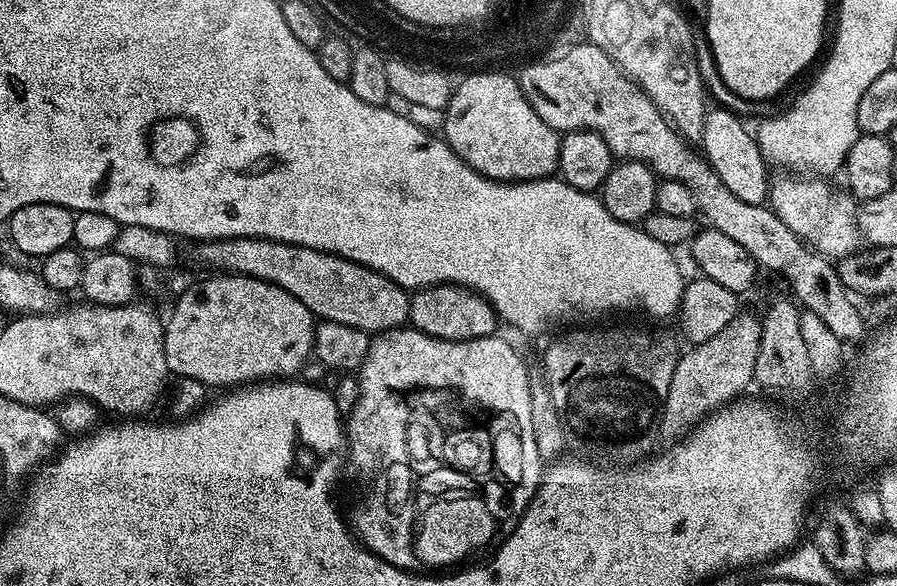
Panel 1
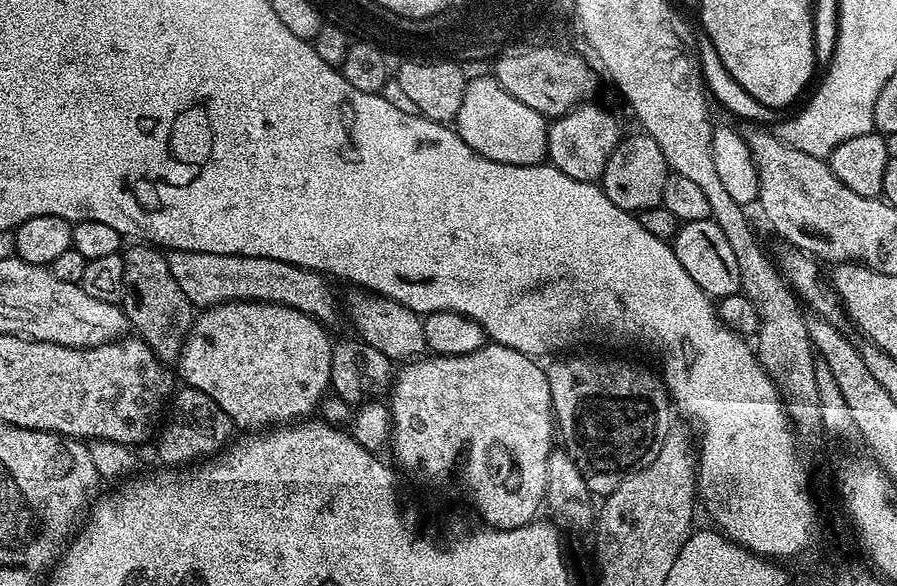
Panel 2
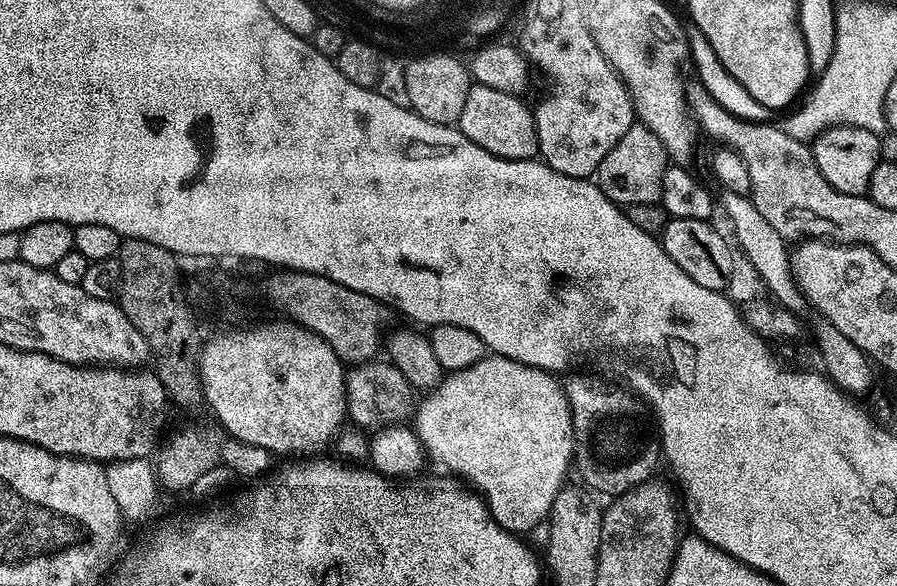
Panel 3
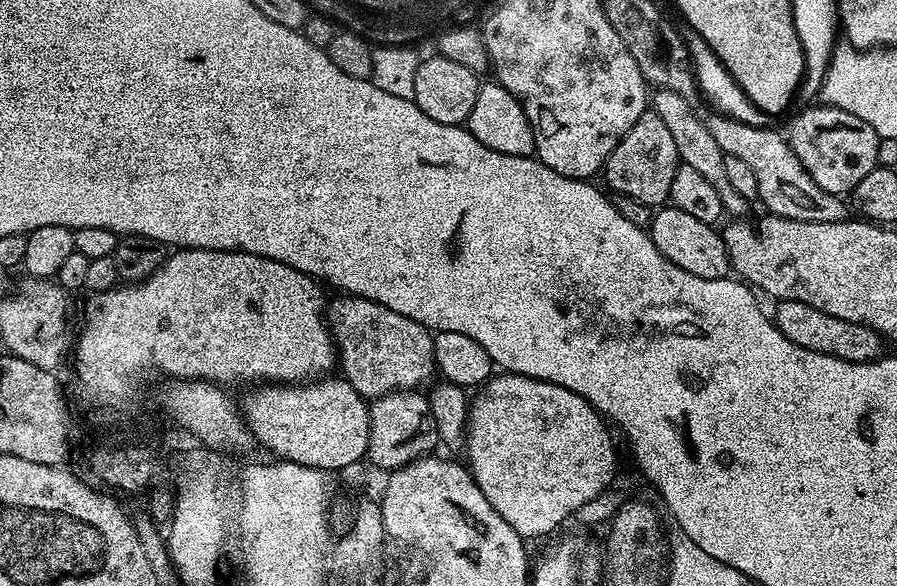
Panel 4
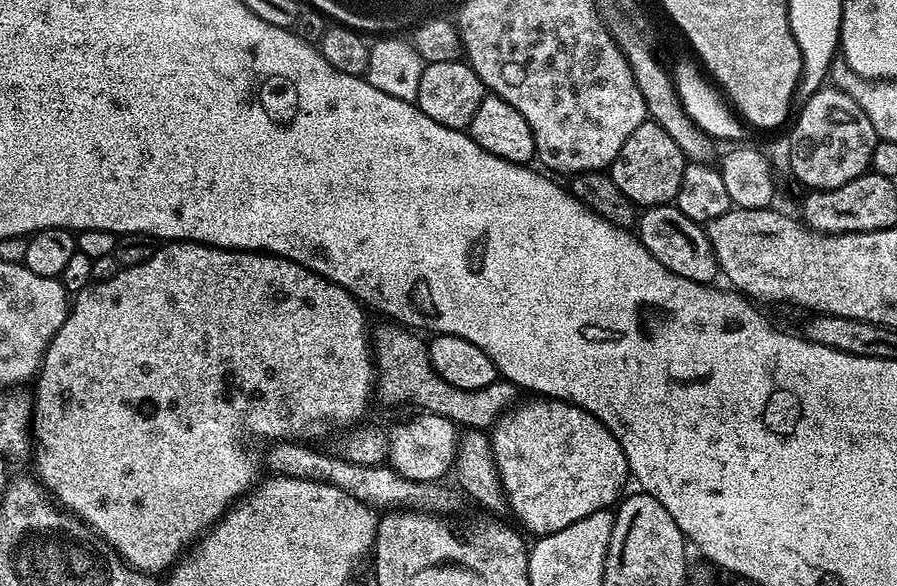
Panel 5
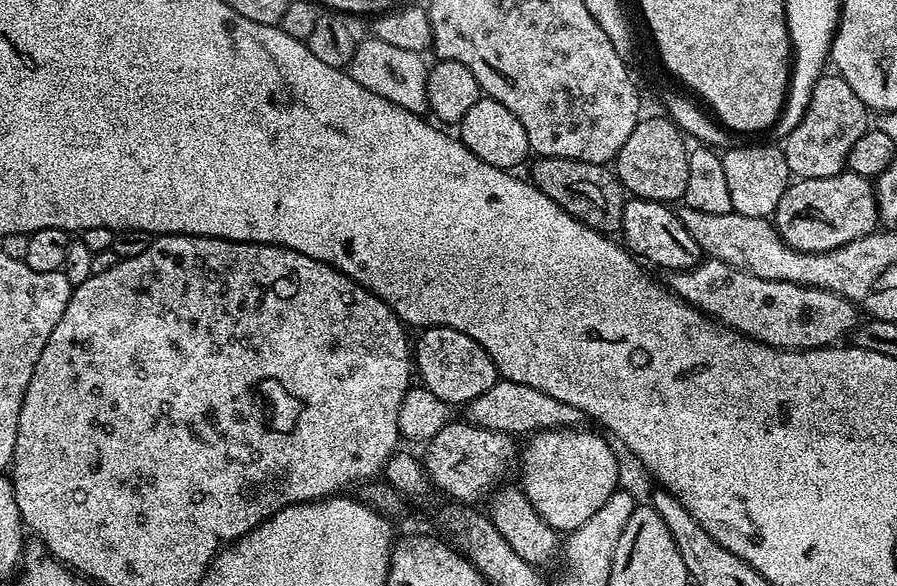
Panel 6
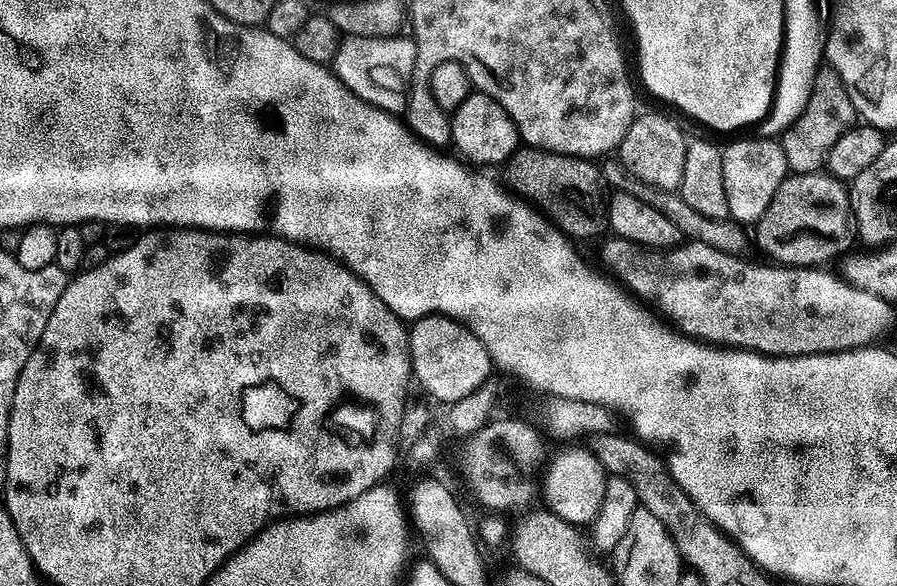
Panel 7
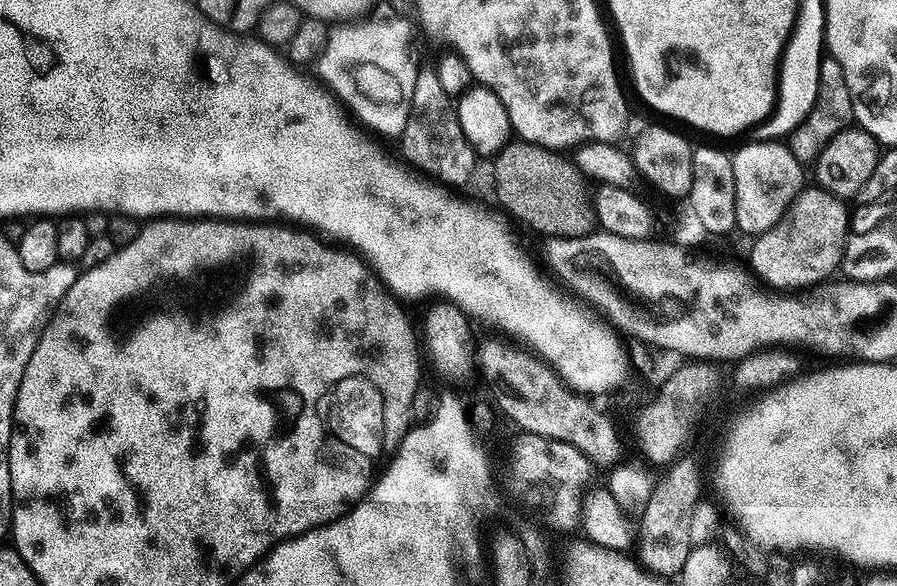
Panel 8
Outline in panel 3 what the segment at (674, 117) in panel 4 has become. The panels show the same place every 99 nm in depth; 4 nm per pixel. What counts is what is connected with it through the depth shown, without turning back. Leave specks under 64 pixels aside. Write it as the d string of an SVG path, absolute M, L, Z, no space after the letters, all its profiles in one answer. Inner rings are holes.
M724 190L719 193L718 204L722 212L724 208L729 222L732 223L732 232L736 235L734 244L739 255L741 252L752 263L753 270L760 275L761 282L768 287L767 295L784 308L789 308L791 312L803 313L808 308L808 300L802 295L796 280L792 277L789 241L785 240L782 234L778 234L778 230L774 230L770 222L766 222L766 217L758 210L758 206L754 206L751 195L743 196Z

